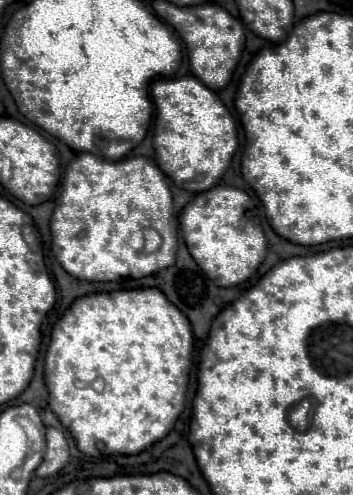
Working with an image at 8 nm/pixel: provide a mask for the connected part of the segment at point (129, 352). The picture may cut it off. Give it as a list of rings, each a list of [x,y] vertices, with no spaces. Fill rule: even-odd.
[[[145,287],[145,289],[121,289],[121,291],[111,291],[111,293],[91,293],[91,295],[83,295],[79,299],[73,301],[71,309],[57,321],[57,325],[51,331],[51,343],[45,355],[45,385],[49,389],[49,407],[53,409],[53,413],[59,417],[59,421],[63,423],[65,429],[69,429],[69,433],[73,435],[73,439],[77,441],[77,447],[81,453],[97,457],[97,455],[135,455],[145,451],[149,445],[153,445],[155,441],[163,439],[171,429],[173,423],[177,421],[177,417],[183,411],[185,405],[185,395],[189,383],[189,367],[191,367],[191,351],[193,351],[193,333],[191,333],[191,325],[187,321],[187,317],[167,301],[167,297],[155,289],[155,287]],[[97,379],[103,379],[103,391],[97,393],[93,389],[93,383]]]

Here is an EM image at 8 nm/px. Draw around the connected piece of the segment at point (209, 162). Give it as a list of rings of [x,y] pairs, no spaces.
[[[195,77],[159,79],[151,87],[151,97],[157,107],[153,147],[161,171],[175,185],[193,193],[213,187],[239,146],[233,117],[223,101]]]

